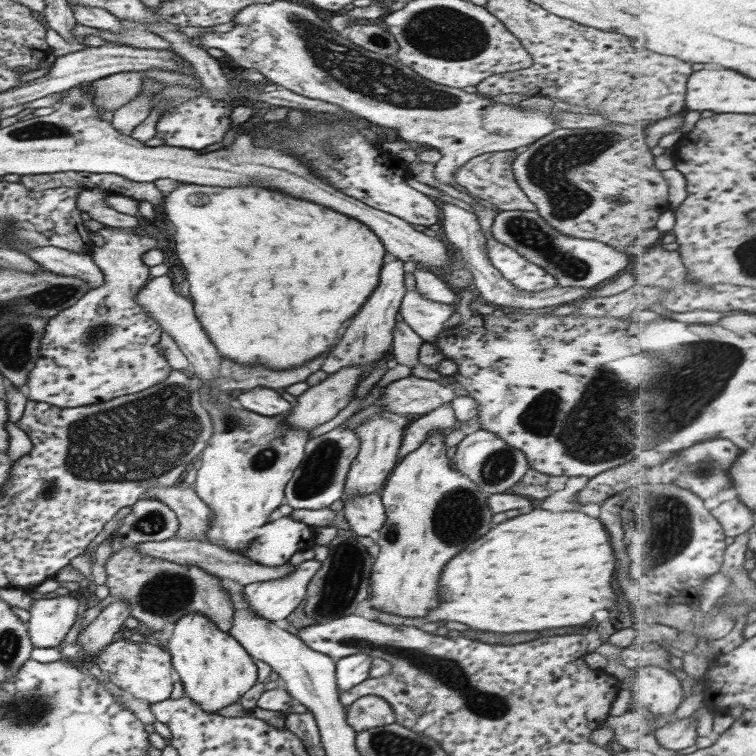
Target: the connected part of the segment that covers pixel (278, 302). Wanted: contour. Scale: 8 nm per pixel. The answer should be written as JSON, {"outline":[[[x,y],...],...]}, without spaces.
{"outline":[[[184,183],[177,186],[175,190],[171,190],[169,195],[164,198],[163,212],[175,228],[175,232],[173,232],[175,252],[186,272],[186,279],[189,283],[188,293],[191,297],[190,302],[193,304],[195,318],[208,334],[209,340],[215,345],[220,356],[227,357],[240,365],[255,366],[255,364],[259,364],[259,366],[267,366],[271,370],[287,370],[287,368],[295,368],[295,366],[315,358],[317,354],[327,350],[329,344],[339,340],[339,328],[343,326],[343,322],[347,322],[361,308],[361,304],[365,304],[365,300],[377,286],[378,274],[386,256],[383,243],[367,226],[363,226],[361,222],[357,222],[353,218],[347,218],[345,214],[339,214],[325,206],[313,204],[309,200],[289,198],[277,190],[259,188],[259,186],[221,188]]]}

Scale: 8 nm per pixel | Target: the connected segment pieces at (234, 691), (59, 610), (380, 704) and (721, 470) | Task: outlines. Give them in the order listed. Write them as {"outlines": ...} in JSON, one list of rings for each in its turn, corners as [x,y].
{"outlines":[[[[187,613],[173,623],[171,638],[165,644],[173,672],[184,696],[193,701],[199,710],[217,714],[224,706],[239,698],[257,683],[254,661],[226,631],[218,629],[206,616]]],[[[73,594],[48,595],[33,599],[26,621],[32,648],[55,648],[78,613],[78,600]]],[[[371,695],[357,698],[346,707],[345,721],[356,734],[367,729],[395,724],[391,705],[383,698]]],[[[710,440],[705,444],[695,444],[687,450],[683,450],[677,458],[668,460],[665,466],[661,466],[660,468],[663,468],[663,472],[665,472],[665,476],[661,476],[661,478],[663,478],[663,482],[673,482],[681,488],[691,490],[706,501],[707,498],[713,498],[719,492],[729,490],[734,485],[731,484],[729,468],[735,462],[735,458],[739,456],[739,452],[741,450],[729,440]]]]}

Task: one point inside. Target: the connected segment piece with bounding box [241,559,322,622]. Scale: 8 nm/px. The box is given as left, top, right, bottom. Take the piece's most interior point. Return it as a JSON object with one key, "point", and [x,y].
{"point":[272,600]}

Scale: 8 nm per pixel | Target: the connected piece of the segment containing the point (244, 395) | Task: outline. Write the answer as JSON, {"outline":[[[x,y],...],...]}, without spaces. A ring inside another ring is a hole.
{"outline":[[[254,386],[238,395],[235,402],[245,410],[260,414],[264,417],[285,415],[292,406],[285,401],[275,389]]]}

